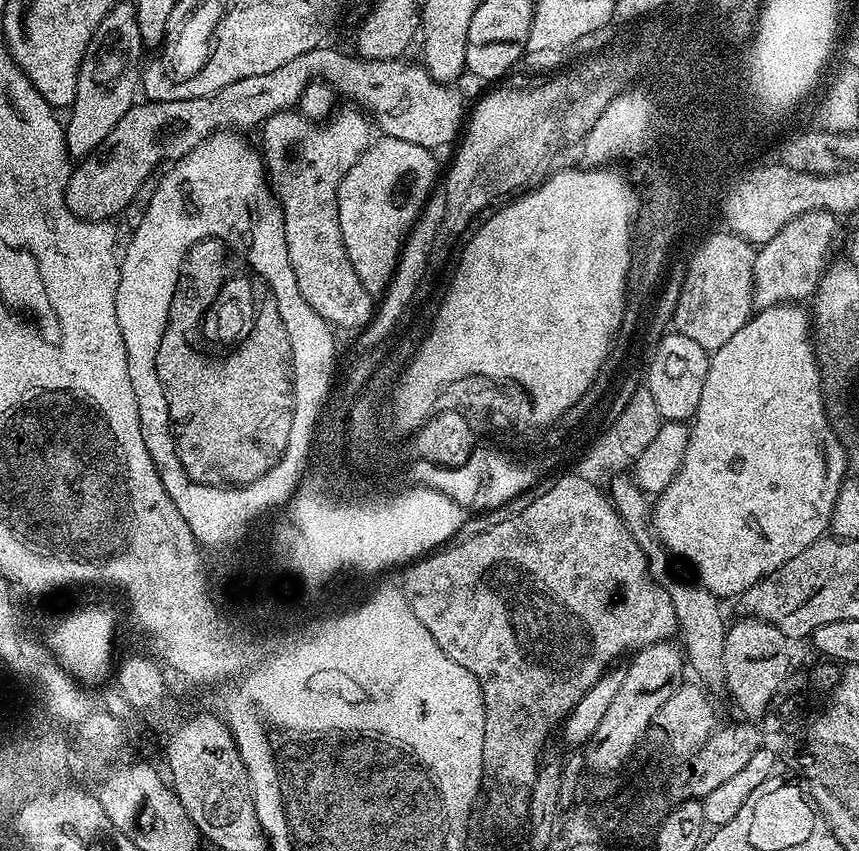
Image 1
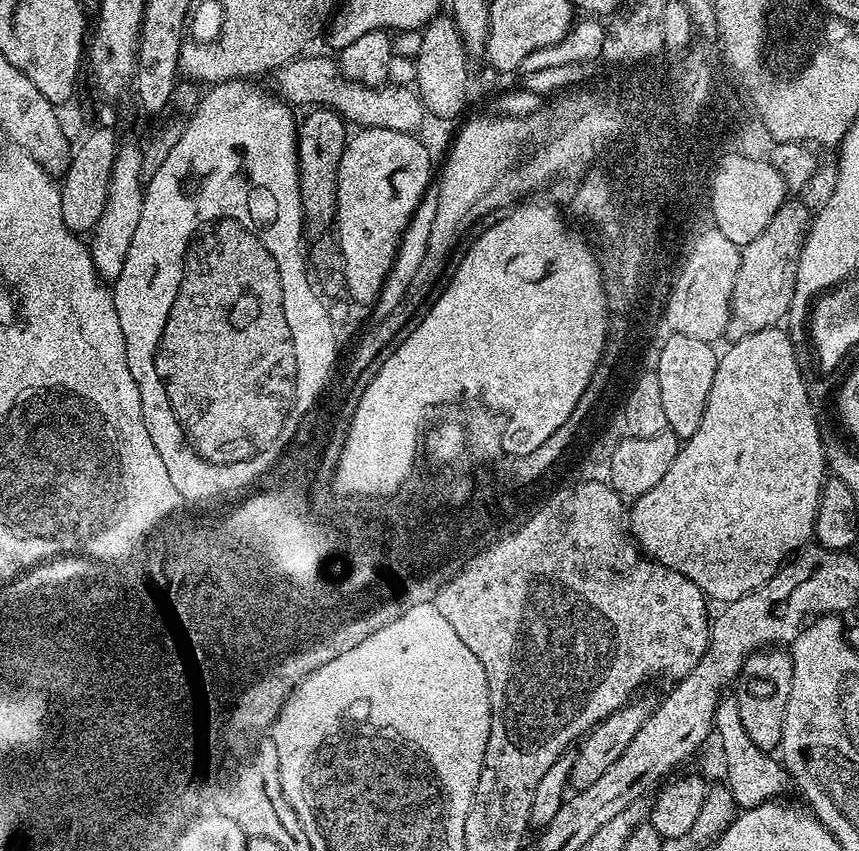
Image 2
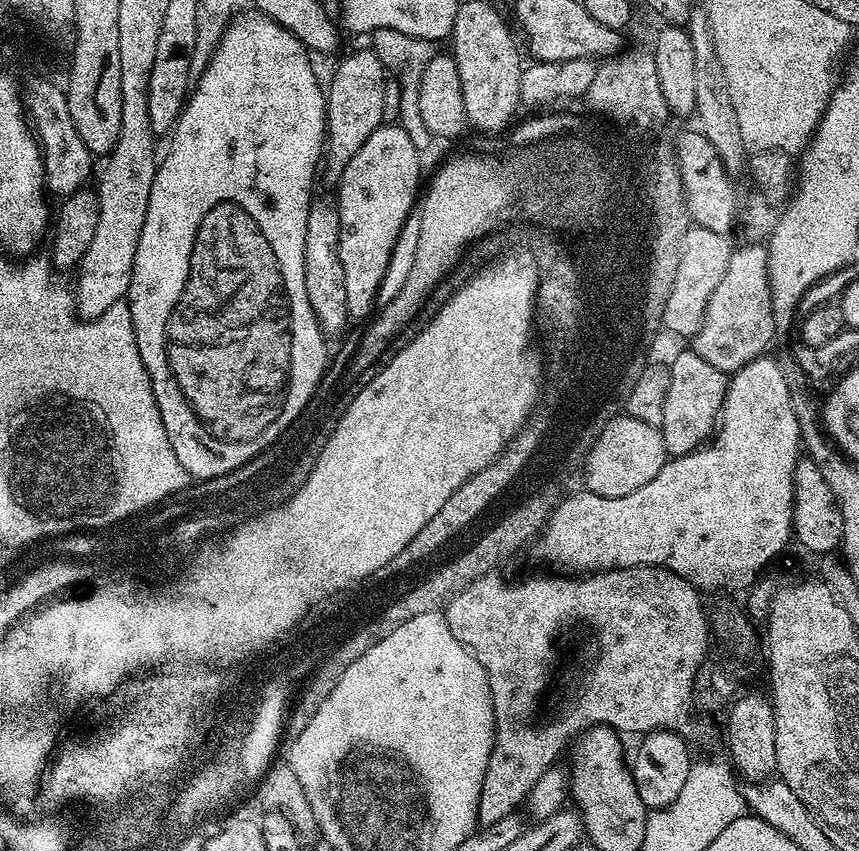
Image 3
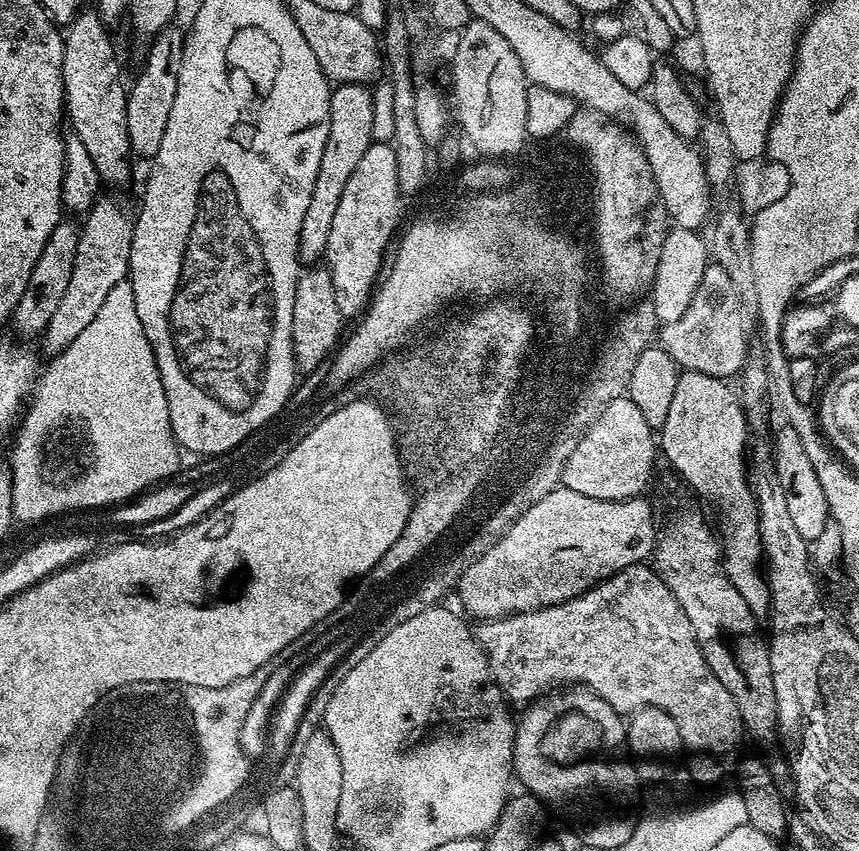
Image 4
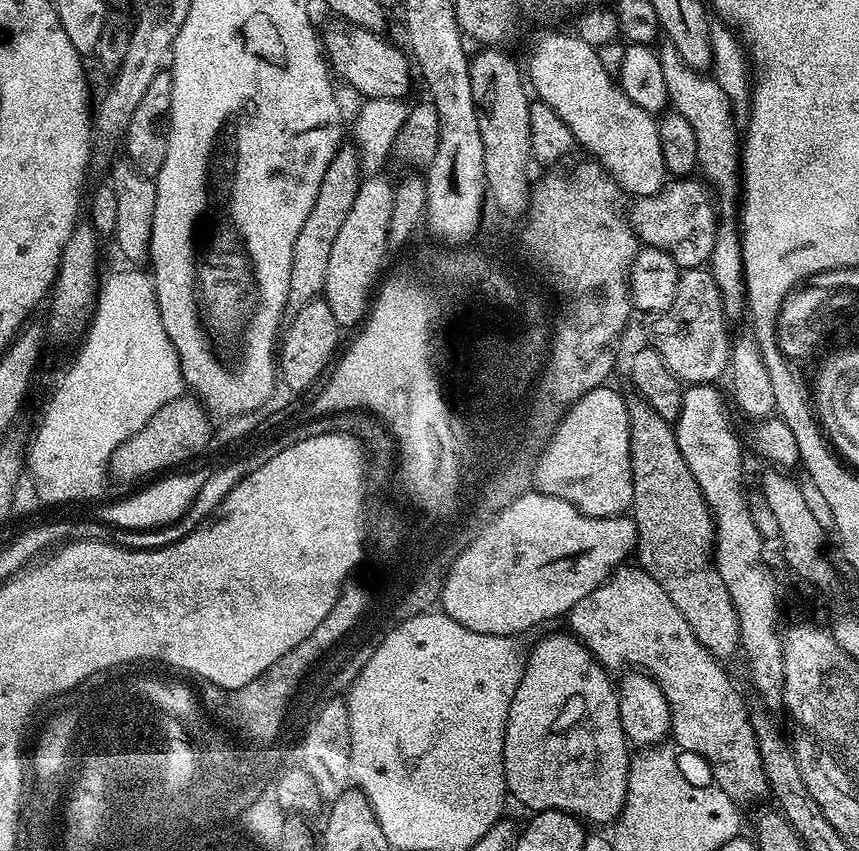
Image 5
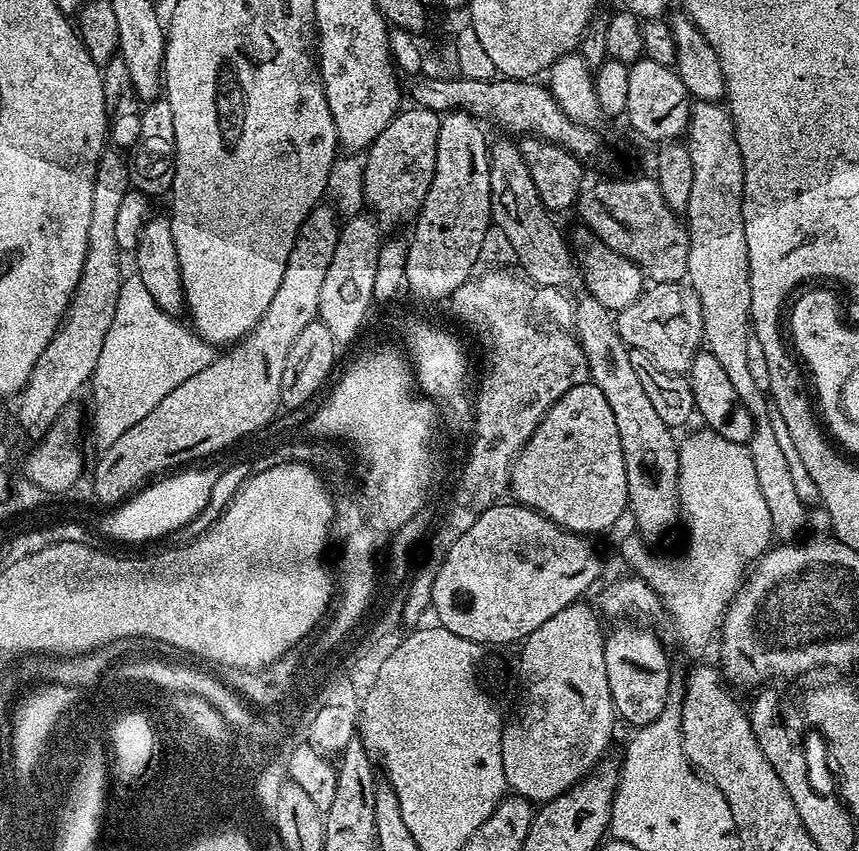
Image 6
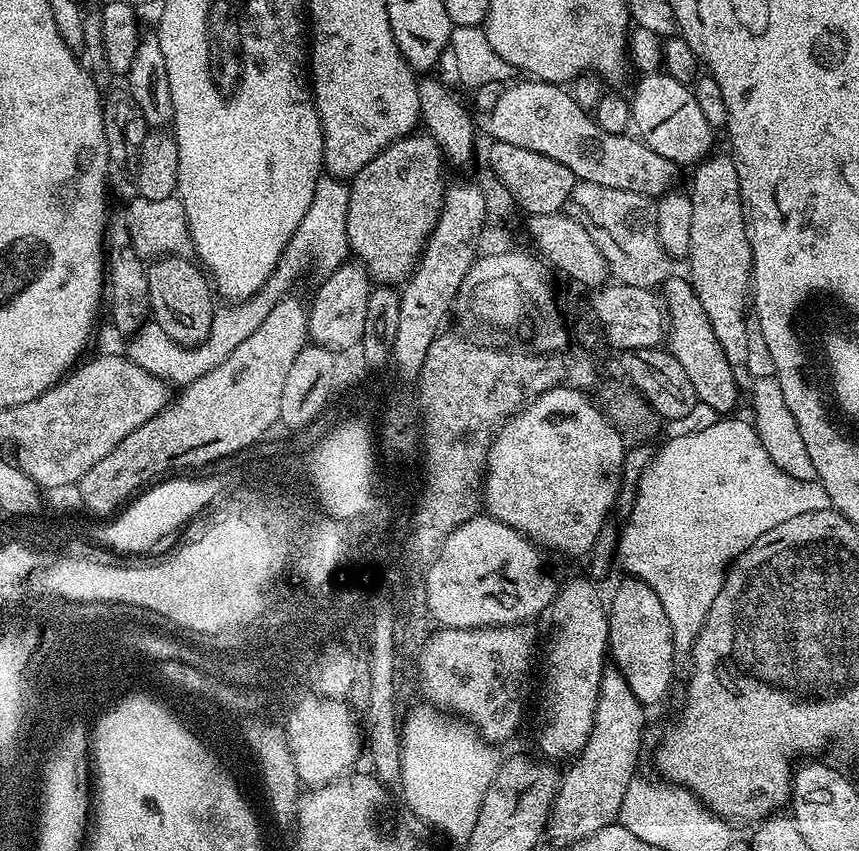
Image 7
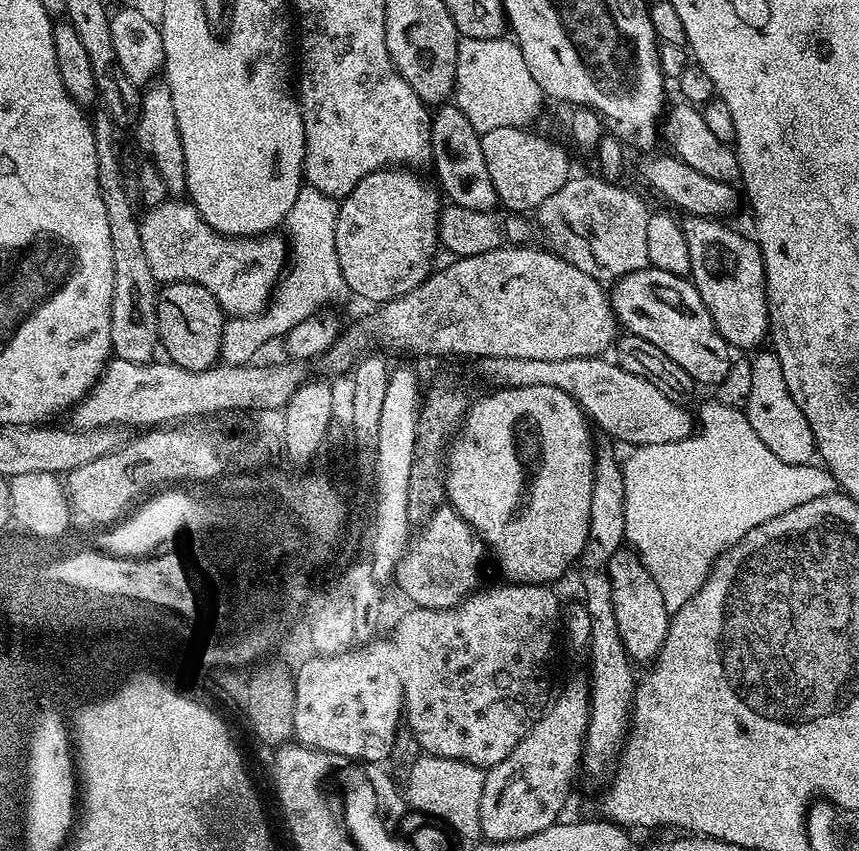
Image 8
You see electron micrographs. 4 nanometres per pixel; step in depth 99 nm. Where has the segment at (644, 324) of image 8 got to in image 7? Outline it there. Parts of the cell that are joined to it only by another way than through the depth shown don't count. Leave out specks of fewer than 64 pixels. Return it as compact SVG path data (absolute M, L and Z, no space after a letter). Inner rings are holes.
M673 274L662 285L662 299L666 309L667 319L670 321L670 331L666 336L666 348L678 363L686 375L690 377L694 385L694 394L701 405L705 404L712 414L728 414L736 404L736 391L738 385L734 378L734 370L730 370L730 362L726 362L726 354L722 354L722 346L718 346L718 338L714 338L714 326L710 326L710 318L706 318L706 310L702 310L702 302L698 302L698 294L692 288L687 279L679 274Z

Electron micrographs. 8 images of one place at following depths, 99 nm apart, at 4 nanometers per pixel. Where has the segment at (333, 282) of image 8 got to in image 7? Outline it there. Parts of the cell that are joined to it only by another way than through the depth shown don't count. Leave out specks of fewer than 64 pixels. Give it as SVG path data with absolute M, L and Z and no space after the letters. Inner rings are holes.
M327 174L323 175L315 184L314 198L311 199L310 207L306 210L306 215L304 215L302 222L299 223L298 228L296 228L294 234L291 236L290 242L287 243L287 248L280 256L275 270L271 272L258 292L248 300L219 305L214 318L211 320L210 334L202 344L197 344L194 348L183 348L181 344L174 342L170 338L170 334L166 334L166 330L162 330L162 326L158 326L154 322L145 322L137 329L131 339L127 341L129 342L128 349L126 349L128 359L133 360L138 366L142 366L142 370L154 374L159 380L168 381L169 385L172 386L189 384L198 378L202 378L202 374L214 370L214 366L218 366L218 362L224 362L239 343L245 341L251 334L254 334L255 330L258 330L258 326L262 324L262 319L266 318L266 315L270 314L277 302L291 291L290 286L298 276L298 268L304 268L311 263L315 263L322 269L323 273L327 274L335 271L347 261L350 254L348 239L346 238L346 213L348 209L349 192L347 185L335 177Z

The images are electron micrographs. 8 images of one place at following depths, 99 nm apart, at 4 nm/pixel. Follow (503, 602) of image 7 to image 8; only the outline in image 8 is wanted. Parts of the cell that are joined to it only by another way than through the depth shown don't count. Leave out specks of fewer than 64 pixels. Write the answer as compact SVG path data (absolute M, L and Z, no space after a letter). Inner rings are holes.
M451 506L441 507L425 520L428 521L424 529L411 537L407 551L396 566L394 584L408 595L409 605L418 608L453 608L477 591L480 559L486 556L486 545Z

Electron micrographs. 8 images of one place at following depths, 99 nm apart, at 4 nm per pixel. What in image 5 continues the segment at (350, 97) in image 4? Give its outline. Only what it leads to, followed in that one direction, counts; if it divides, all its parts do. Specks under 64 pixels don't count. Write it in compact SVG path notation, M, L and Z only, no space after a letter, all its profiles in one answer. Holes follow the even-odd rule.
M352 146L341 147L330 166L326 166L322 186L318 186L318 198L314 198L310 215L306 222L302 222L302 230L298 230L298 238L294 242L294 262L290 266L289 309L306 306L306 302L317 299L323 293L334 237L337 236L342 222L346 222L346 214L350 214L350 206L354 206L354 198L358 198L361 179L359 151Z

